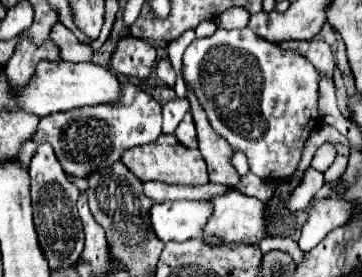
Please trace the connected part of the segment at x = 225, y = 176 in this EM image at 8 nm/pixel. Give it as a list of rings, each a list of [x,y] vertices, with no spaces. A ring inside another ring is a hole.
[[[191,92],[187,98],[191,102],[191,114],[193,114],[197,136],[199,136],[199,150],[209,168],[209,182],[235,188],[241,182],[241,176],[231,164],[231,158],[233,158],[231,146],[221,136],[217,136],[213,128],[207,124],[207,116],[199,106],[197,98]]]

